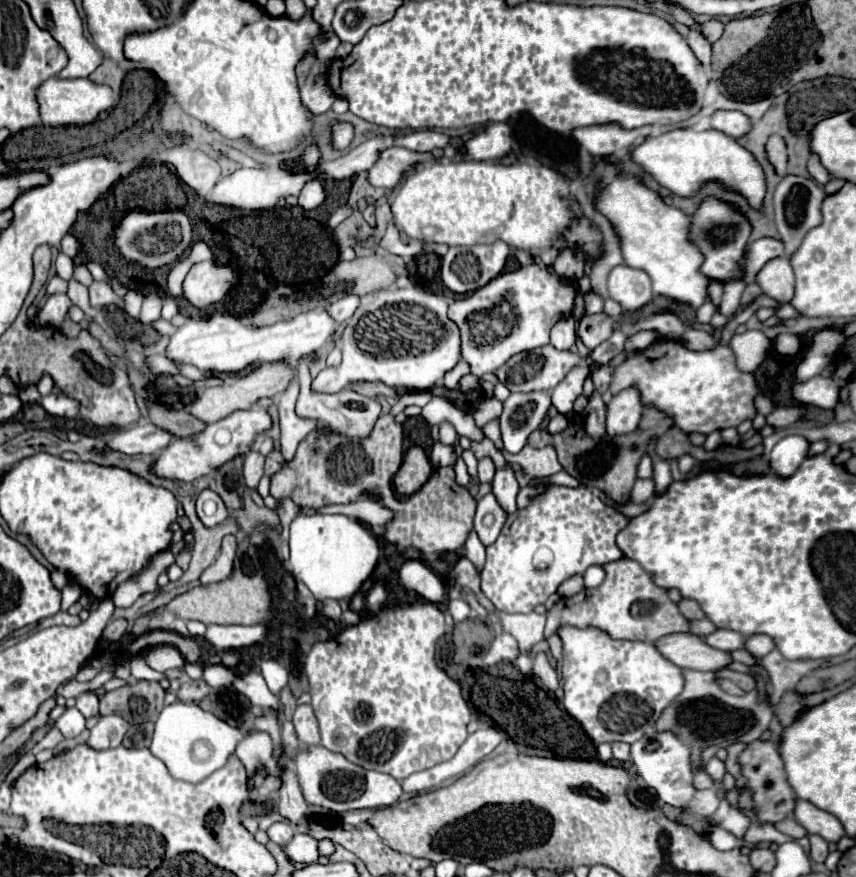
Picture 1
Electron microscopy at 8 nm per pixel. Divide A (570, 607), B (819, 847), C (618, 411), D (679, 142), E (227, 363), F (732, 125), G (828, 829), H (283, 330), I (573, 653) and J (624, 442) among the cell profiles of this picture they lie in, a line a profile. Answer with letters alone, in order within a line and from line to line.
A
B
C
D
E H
F
G
I
J

